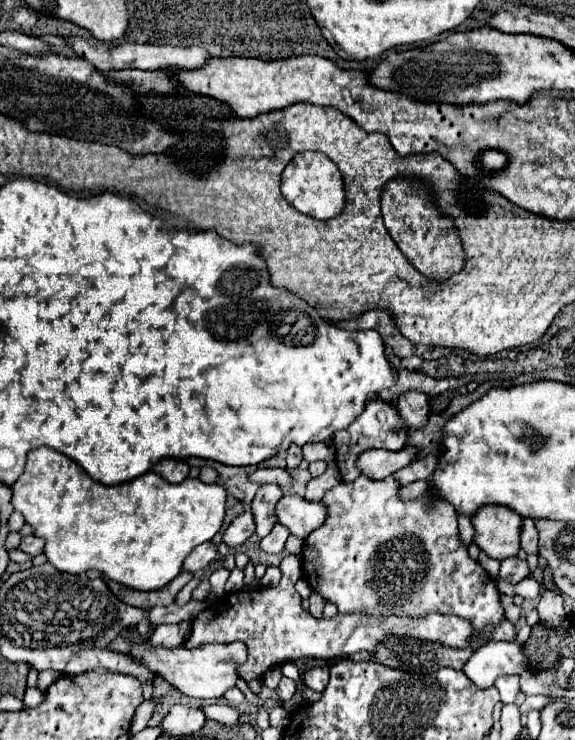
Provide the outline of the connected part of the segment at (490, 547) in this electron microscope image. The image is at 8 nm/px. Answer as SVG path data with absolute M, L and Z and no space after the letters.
M482 506L476 512L476 516L472 518L472 526L476 530L474 544L478 544L480 550L486 552L494 560L512 558L520 550L520 524L522 524L522 516L516 514L510 508L504 508L504 506Z

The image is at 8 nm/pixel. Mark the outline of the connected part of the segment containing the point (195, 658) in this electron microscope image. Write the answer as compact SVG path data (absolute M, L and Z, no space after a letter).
M242 642L206 644L206 646L198 646L194 650L188 650L184 646L152 648L148 644L138 644L130 650L130 654L136 660L140 660L146 668L150 668L154 674L166 678L182 694L194 696L194 698L210 698L210 700L224 696L226 690L236 686L236 682L240 680L238 668L246 662L246 648Z

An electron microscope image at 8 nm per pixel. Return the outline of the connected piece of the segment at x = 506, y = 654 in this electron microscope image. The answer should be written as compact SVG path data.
M486 642L474 650L462 670L478 688L490 688L498 676L520 674L526 670L526 664L522 646L516 642Z

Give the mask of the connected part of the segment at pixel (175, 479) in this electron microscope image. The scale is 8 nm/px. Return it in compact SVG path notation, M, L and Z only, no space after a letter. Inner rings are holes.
M176 458L160 460L160 462L154 466L154 472L160 474L164 480L168 480L168 482L172 482L172 484L182 482L182 480L188 476L188 470L190 470L190 466L186 464L186 460L176 460Z

